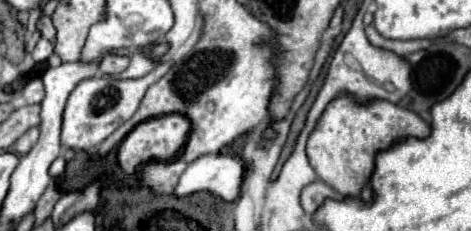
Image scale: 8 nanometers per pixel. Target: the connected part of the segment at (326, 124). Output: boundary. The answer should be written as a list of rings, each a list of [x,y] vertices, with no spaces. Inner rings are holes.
[[[340,96],[328,104],[316,130],[310,134],[306,152],[322,182],[342,196],[362,196],[362,200],[370,200],[366,180],[370,180],[370,172],[374,172],[374,156],[398,140],[424,140],[426,136],[430,136],[430,126],[412,110],[386,100],[374,100],[360,106],[346,96]]]

